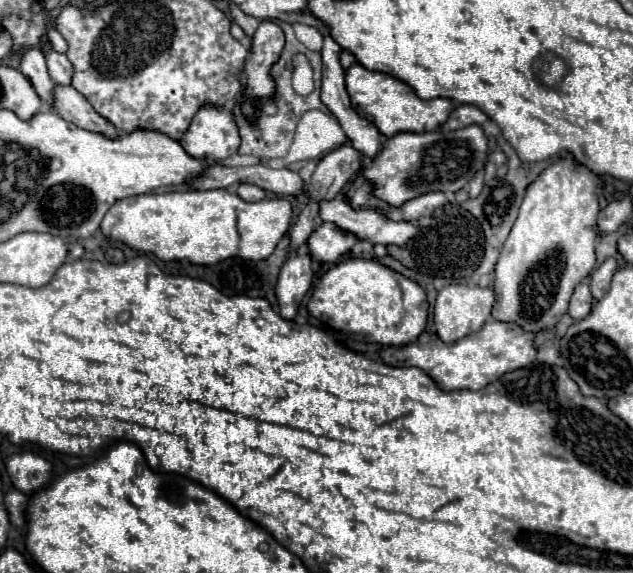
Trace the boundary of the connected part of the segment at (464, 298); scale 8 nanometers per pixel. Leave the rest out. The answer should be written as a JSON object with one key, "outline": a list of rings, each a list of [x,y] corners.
{"outline":[[[462,284],[444,286],[438,292],[436,306],[434,306],[434,324],[436,324],[436,332],[438,332],[440,340],[448,344],[448,342],[468,336],[470,332],[478,332],[478,328],[482,328],[482,324],[490,318],[492,306],[494,306],[494,290],[492,288],[462,286]]]}

